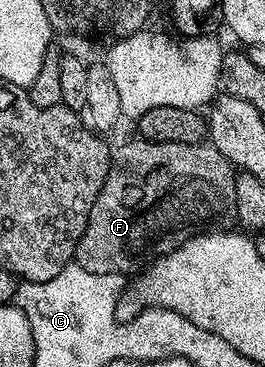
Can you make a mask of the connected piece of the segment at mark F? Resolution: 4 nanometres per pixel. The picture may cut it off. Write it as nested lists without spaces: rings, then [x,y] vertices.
[[[134,138],[128,144],[116,147],[111,154],[111,165],[109,174],[89,210],[89,218],[85,230],[75,247],[73,257],[74,263],[81,265],[85,270],[93,274],[128,274],[127,272],[138,273],[147,267],[153,260],[161,256],[167,256],[173,250],[177,250],[186,240],[192,240],[194,236],[202,236],[204,232],[212,230],[227,230],[239,219],[239,207],[237,206],[237,175],[236,169],[217,151],[210,143],[202,144],[182,144],[181,142],[153,142],[142,138]]]

